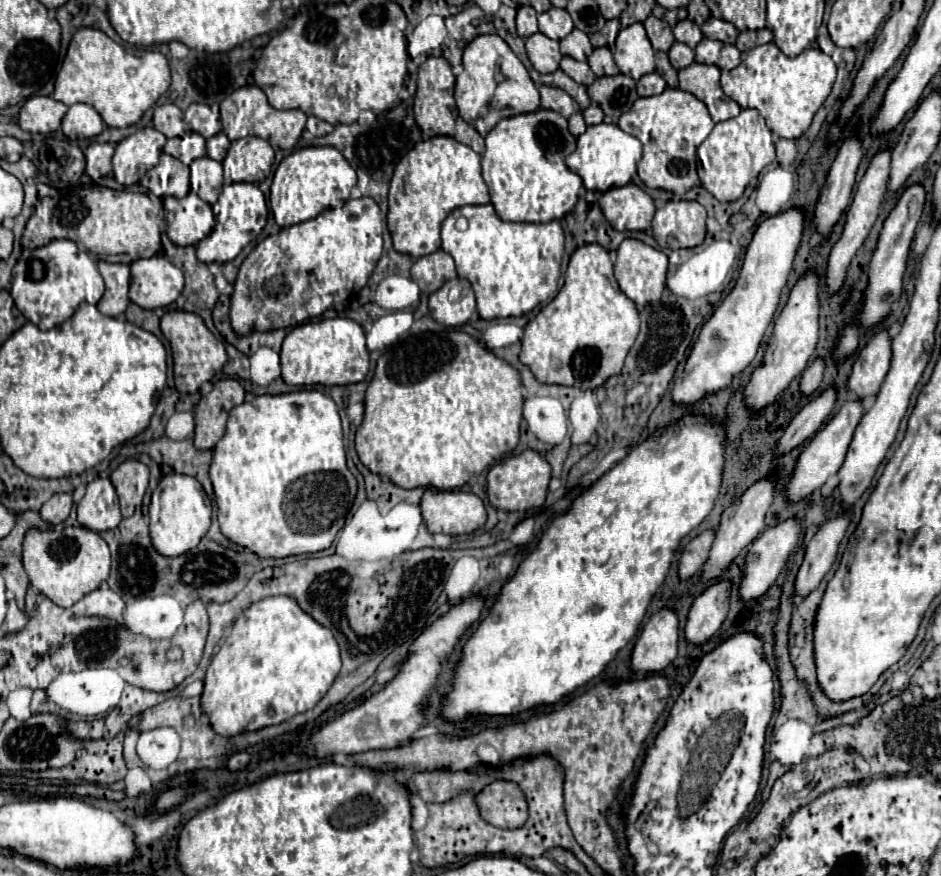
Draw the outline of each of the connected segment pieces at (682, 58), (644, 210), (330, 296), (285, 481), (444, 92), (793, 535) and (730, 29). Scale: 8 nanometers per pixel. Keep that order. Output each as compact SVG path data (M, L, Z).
M674 43L668 55L670 55L670 63L674 69L684 69L694 63L694 49L690 49L684 43Z
M634 183L606 191L598 199L598 205L602 213L606 209L606 221L616 231L650 229L650 221L654 217L654 201Z
M360 197L262 239L242 261L234 281L228 311L232 331L250 335L254 331L290 329L320 317L328 309L346 309L368 283L382 255L385 227L380 207L370 197Z
M302 389L302 391L292 391L292 393L280 393L280 395L260 395L260 397L254 397L250 403L242 403L238 407L234 407L228 417L226 433L214 447L214 457L212 457L212 465L210 465L210 481L214 485L220 531L232 543L254 551L258 557L290 557L290 555L318 553L318 551L328 549L332 545L336 533L344 527L346 515L348 515L348 511L354 503L354 497L356 497L356 479L352 477L350 469L346 467L342 425L340 425L340 415L338 415L336 403L320 391Z
M428 57L417 72L417 89L413 99L413 114L418 127L422 129L424 137L434 137L434 135L448 135L458 139L460 143L472 147L476 153L484 153L484 139L476 129L472 129L462 117L458 115L456 103L454 103L454 81L456 77L452 75L450 63L444 57Z
M794 519L782 521L776 527L766 529L762 535L758 535L754 539L754 543L750 545L748 555L744 559L744 575L742 575L740 589L738 589L738 593L744 601L758 599L760 595L764 595L768 591L768 587L776 581L776 577L784 569L784 563L786 563L788 555L792 553L792 549L796 547L796 543L798 543L798 527L796 527Z
M710 17L704 25L702 25L702 35L708 37L708 39L716 39L716 41L722 41L722 43L734 43L736 37L738 37L738 29L724 21L724 19L716 19L716 17Z

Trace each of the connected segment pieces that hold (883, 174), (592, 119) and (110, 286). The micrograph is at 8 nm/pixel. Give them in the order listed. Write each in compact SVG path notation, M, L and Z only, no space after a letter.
M884 149L880 153L874 155L866 175L862 177L860 185L858 185L858 191L852 199L852 205L848 209L848 217L846 217L846 225L844 225L844 233L842 237L838 239L838 243L832 247L832 253L828 257L828 267L826 267L826 289L830 295L834 295L844 279L846 279L846 271L848 271L848 265L850 265L850 259L854 257L854 253L858 251L858 247L864 243L864 239L868 237L876 217L878 217L878 207L882 205L884 201L884 193L886 193L886 181L888 181L888 169L890 169L890 149Z
M592 103L588 109L584 109L582 115L584 115L584 119L586 119L586 125L596 125L596 123L600 123L602 117L604 117L602 109L600 109L596 103Z
M98 261L98 271L106 283L106 291L98 301L98 311L106 317L118 317L126 311L128 285L130 285L130 267L122 263L106 263Z

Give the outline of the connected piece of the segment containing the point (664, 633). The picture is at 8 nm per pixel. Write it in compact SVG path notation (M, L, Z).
M670 609L654 613L632 649L632 673L658 673L666 669L678 653L678 617Z

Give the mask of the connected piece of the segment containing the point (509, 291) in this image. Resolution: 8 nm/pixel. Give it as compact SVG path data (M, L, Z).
M464 205L454 209L442 223L442 249L456 261L458 277L468 279L482 319L520 317L530 313L538 303L552 299L558 293L560 263L565 251L565 237L558 221L550 223L508 223L502 221L494 207L488 205Z

